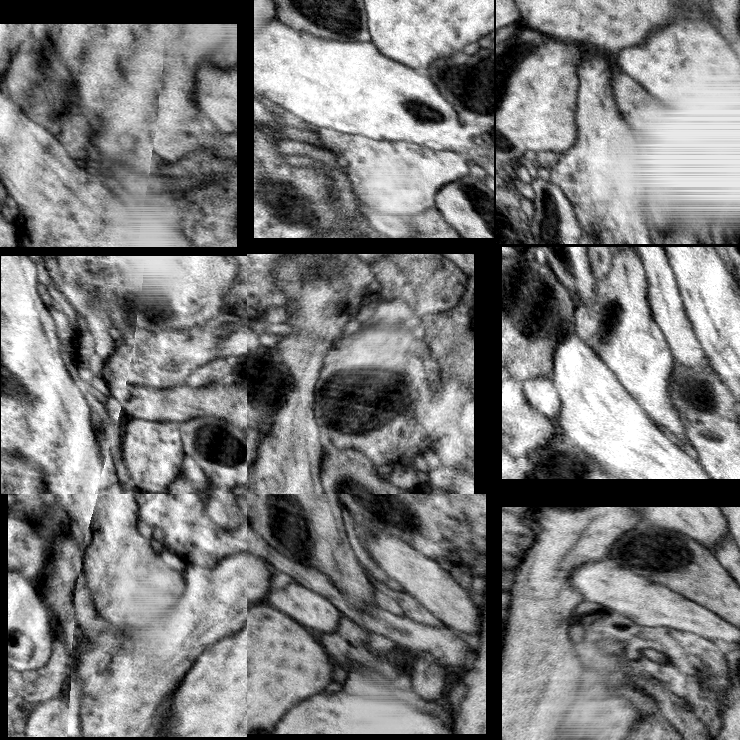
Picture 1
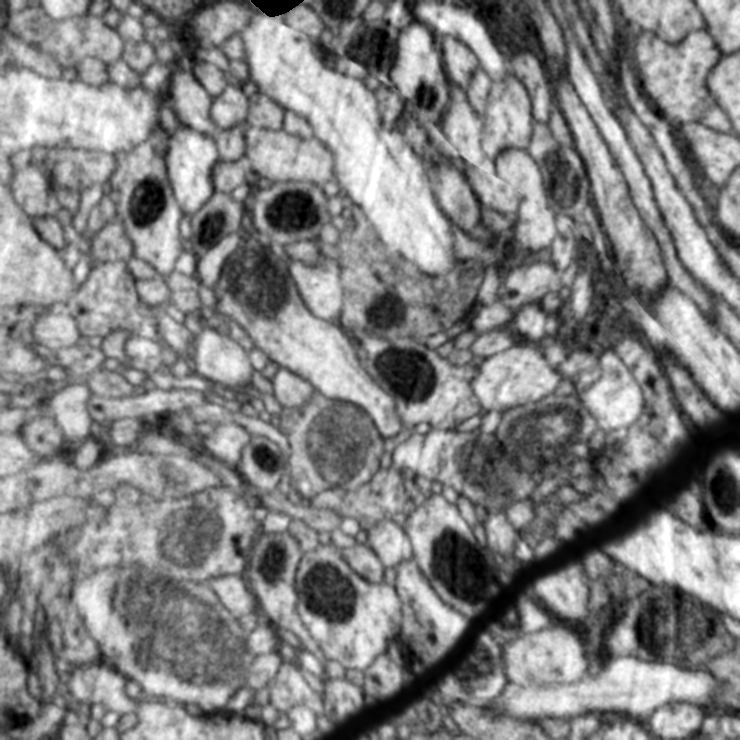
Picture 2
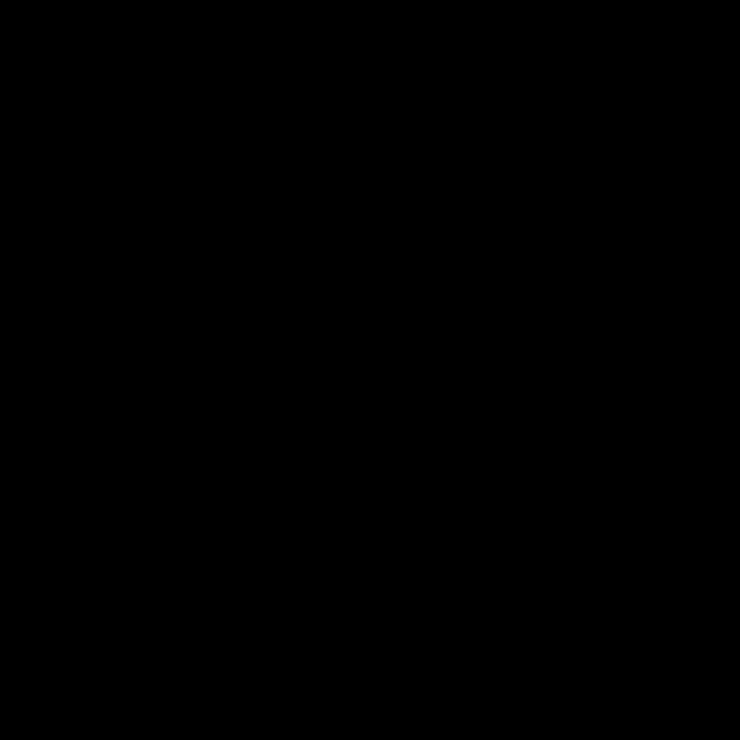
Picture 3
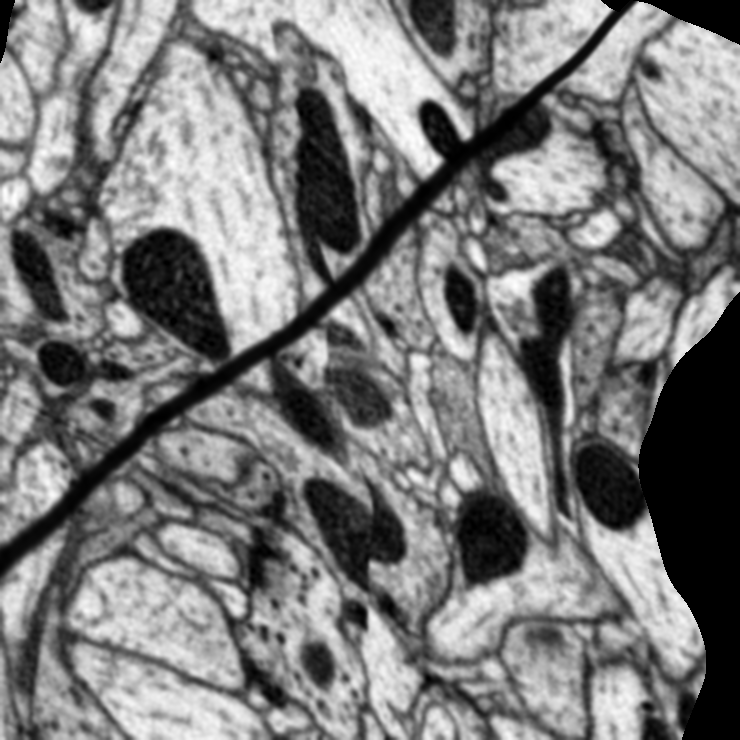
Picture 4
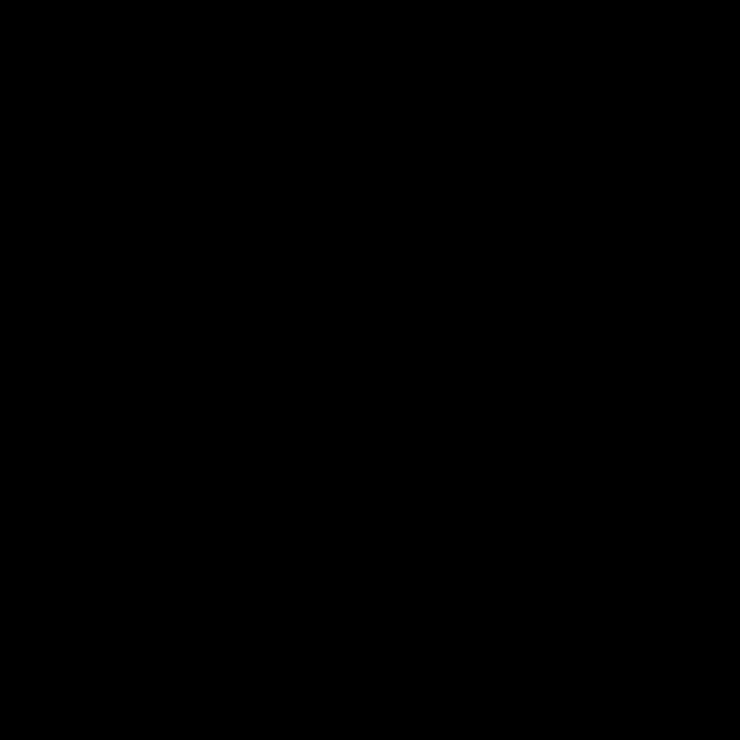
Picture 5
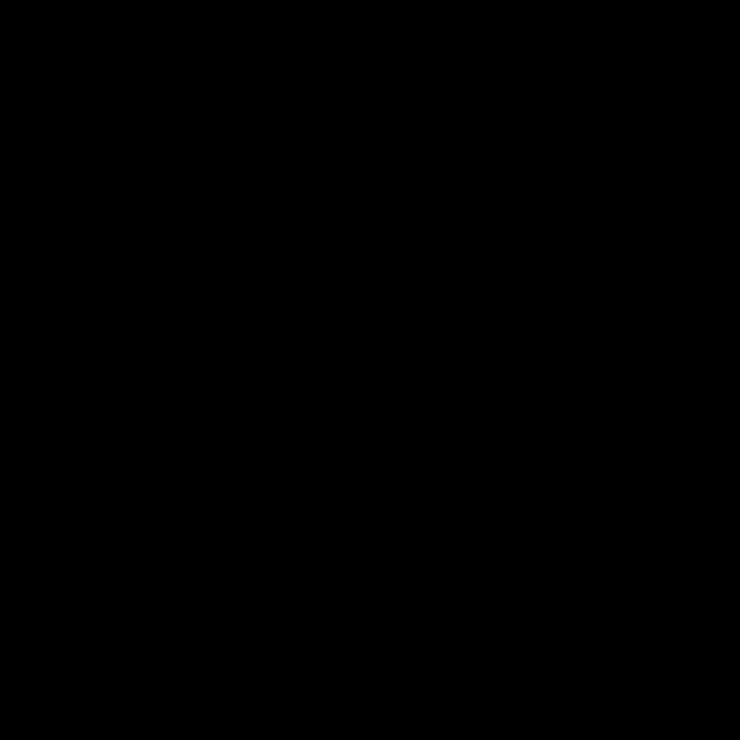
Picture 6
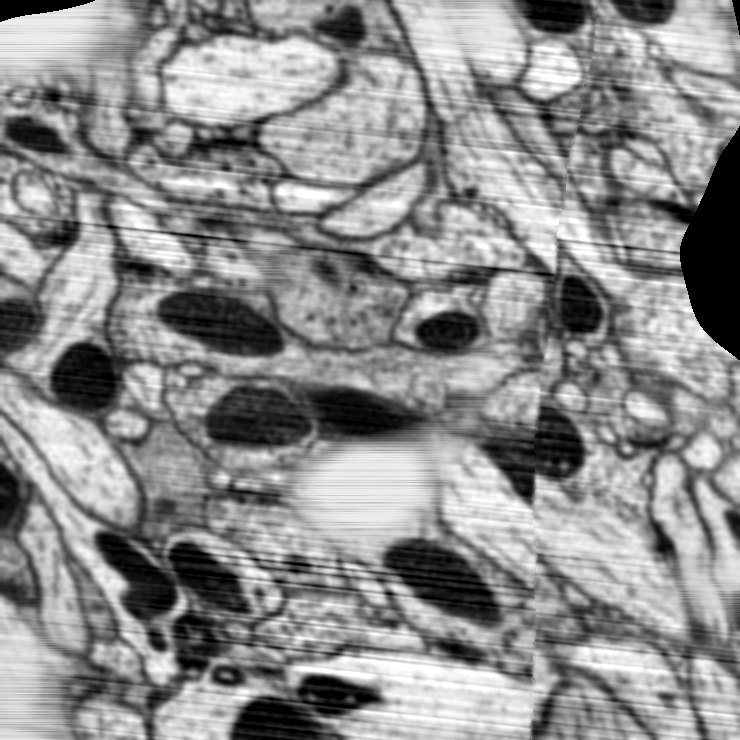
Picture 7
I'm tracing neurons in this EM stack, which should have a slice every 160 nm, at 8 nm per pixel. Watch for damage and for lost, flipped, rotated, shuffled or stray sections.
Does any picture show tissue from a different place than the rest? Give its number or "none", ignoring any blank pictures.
2

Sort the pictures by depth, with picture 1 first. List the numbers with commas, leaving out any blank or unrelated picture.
1, 7, 4

